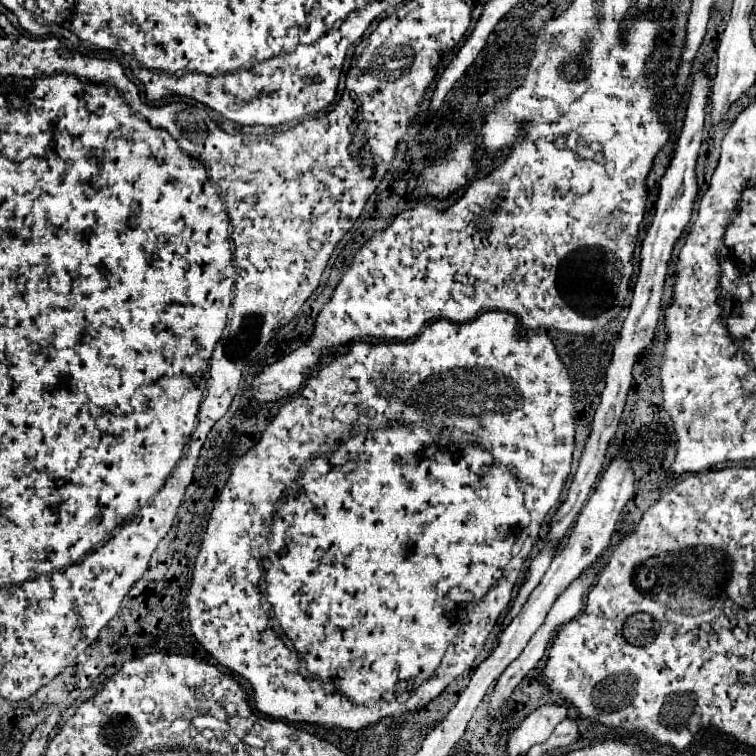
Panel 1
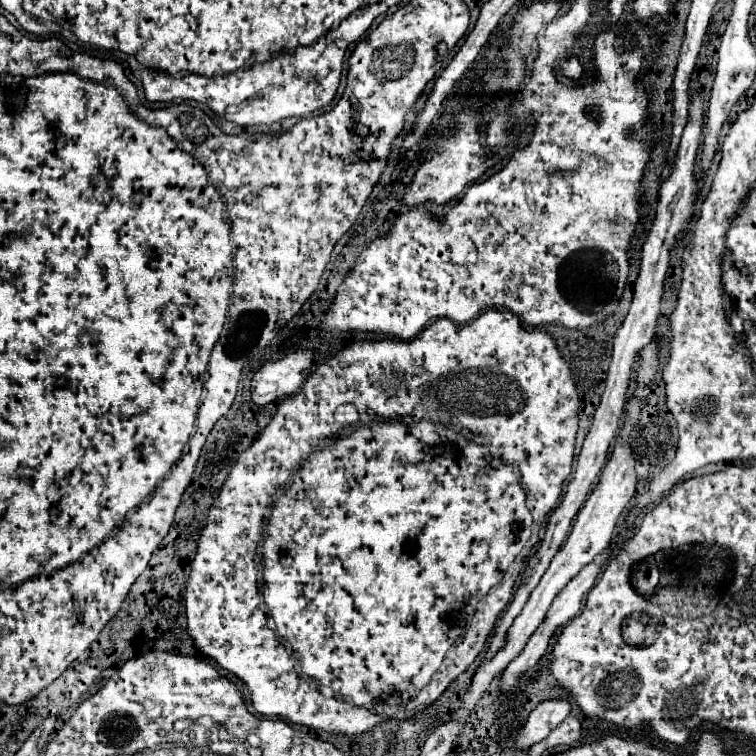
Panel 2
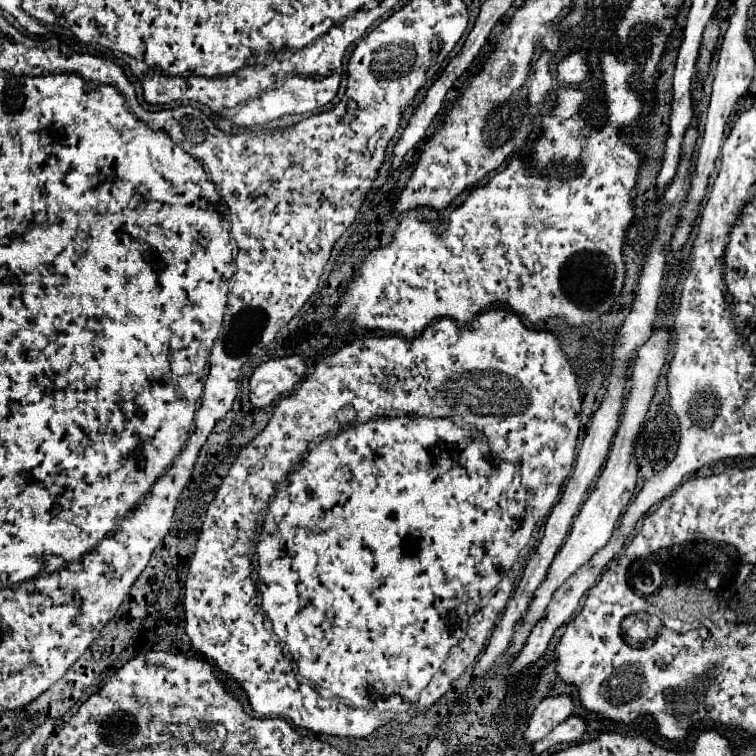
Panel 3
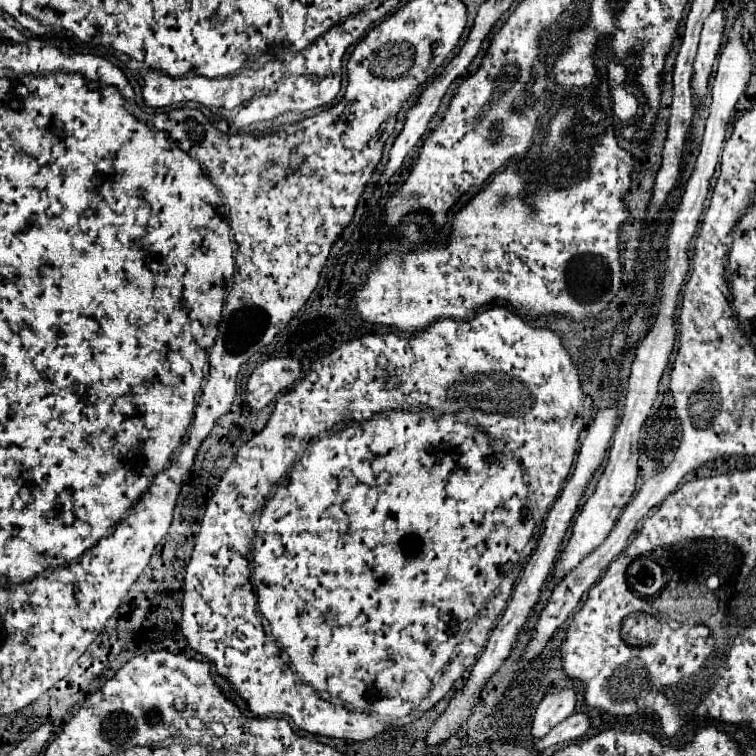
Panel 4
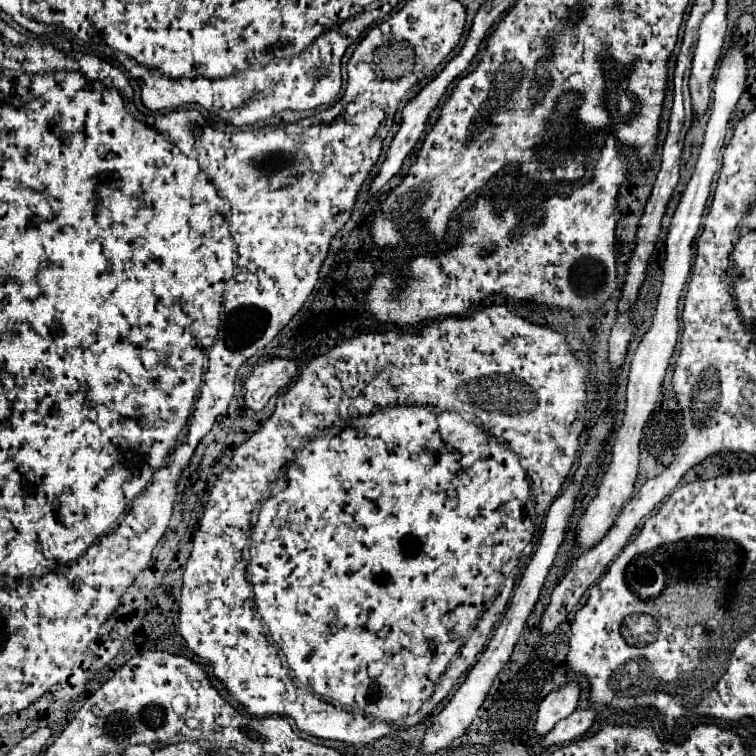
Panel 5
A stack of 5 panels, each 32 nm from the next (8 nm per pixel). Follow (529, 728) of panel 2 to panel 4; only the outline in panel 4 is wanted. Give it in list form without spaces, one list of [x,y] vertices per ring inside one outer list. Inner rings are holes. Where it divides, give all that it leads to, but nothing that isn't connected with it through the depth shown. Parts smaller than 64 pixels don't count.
[[[572,688],[546,694],[546,698],[538,704],[534,724],[532,724],[532,736],[542,738],[546,736],[558,722],[568,718],[576,708],[576,692]]]

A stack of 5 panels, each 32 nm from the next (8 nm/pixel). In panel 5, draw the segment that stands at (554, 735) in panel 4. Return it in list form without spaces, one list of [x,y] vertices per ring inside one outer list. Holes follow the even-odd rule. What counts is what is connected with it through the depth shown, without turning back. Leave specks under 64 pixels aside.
[[[578,708],[574,710],[568,718],[560,720],[544,738],[542,738],[542,746],[552,746],[552,744],[558,744],[558,742],[572,742],[572,740],[578,740],[582,738],[588,728],[592,726],[596,718],[596,712],[592,708]]]

